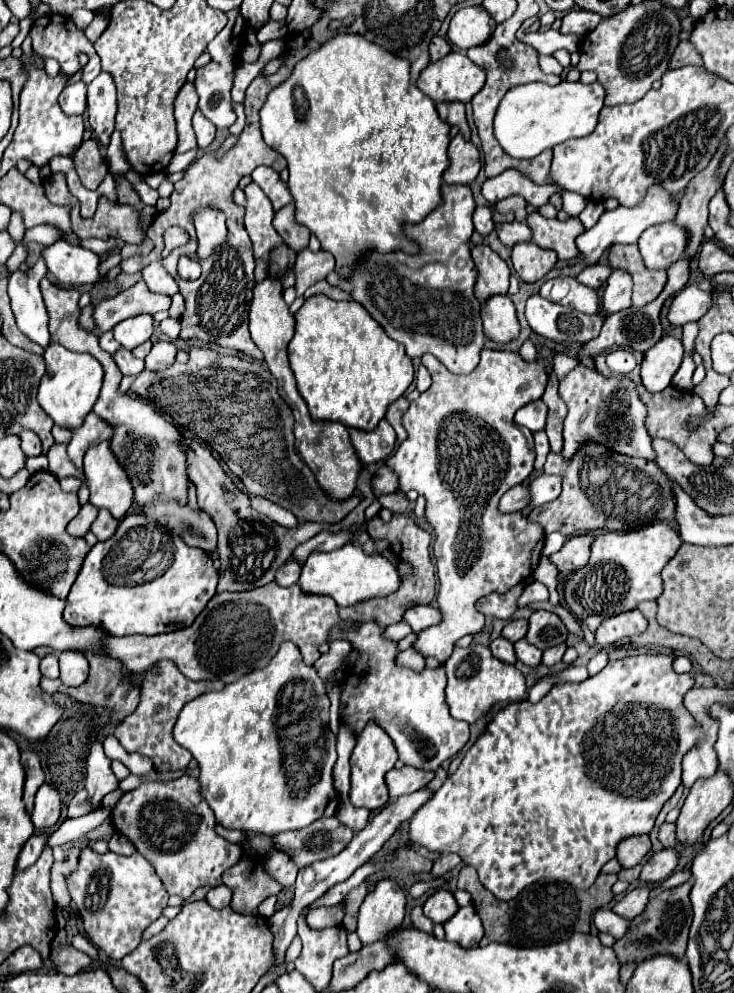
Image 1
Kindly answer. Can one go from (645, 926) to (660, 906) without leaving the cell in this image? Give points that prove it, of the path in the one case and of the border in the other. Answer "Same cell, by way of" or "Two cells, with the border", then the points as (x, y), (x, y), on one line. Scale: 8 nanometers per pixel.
Same cell, by way of (649, 926)

